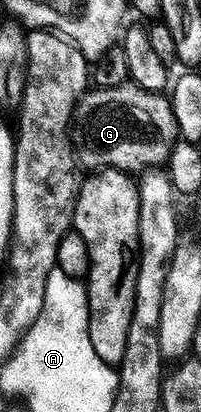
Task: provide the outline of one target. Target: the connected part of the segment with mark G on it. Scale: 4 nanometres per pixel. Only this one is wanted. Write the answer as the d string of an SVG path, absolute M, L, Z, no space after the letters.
M132 82L86 91L75 106L73 121L69 124L73 155L82 169L89 168L85 170L120 168L137 174L148 166L164 165L178 139L168 95L148 92Z

